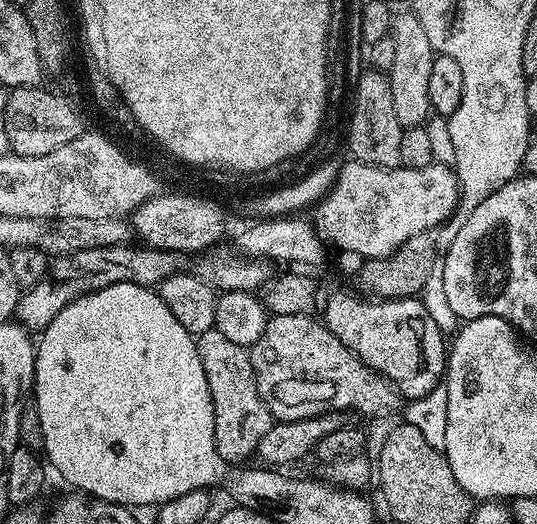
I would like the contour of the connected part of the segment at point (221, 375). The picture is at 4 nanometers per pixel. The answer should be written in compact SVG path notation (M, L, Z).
M215 329L195 336L198 357L206 373L206 385L214 405L214 445L216 454L230 465L251 460L258 441L266 437L273 425L273 417L264 398L258 393L256 374L249 348L231 342Z

